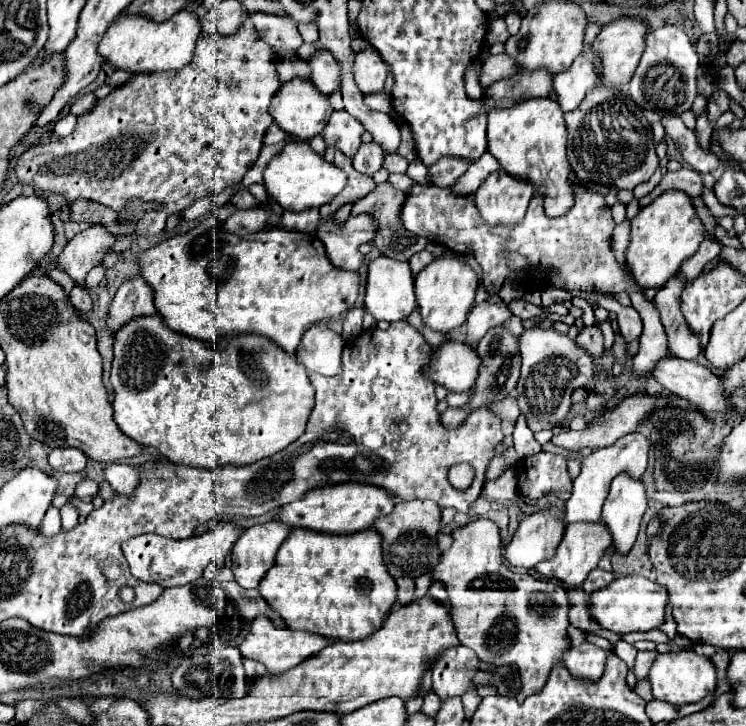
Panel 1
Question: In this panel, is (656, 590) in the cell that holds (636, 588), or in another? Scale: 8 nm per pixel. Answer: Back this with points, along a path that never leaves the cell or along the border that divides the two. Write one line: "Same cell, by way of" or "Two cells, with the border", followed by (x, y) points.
Same cell, by way of (655, 588)

